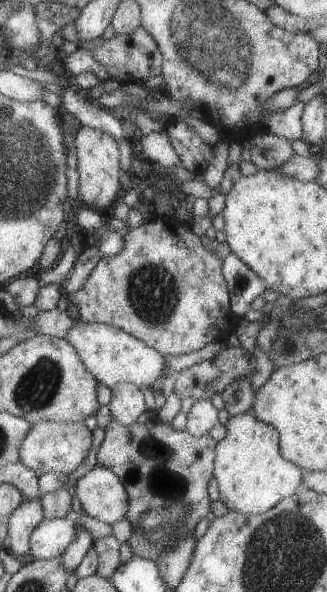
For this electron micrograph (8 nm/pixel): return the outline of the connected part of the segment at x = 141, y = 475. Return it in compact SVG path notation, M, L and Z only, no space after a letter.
M111 418L104 429L104 438L96 451L96 465L117 475L128 496L128 509L125 515L133 532L126 542L132 554L139 558L152 560L156 564L157 555L168 549L177 539L193 533L199 518L210 511L208 480L213 476L214 448L216 440L209 435L194 437L186 430L175 431L171 425L163 425L156 418L131 425L120 425Z

